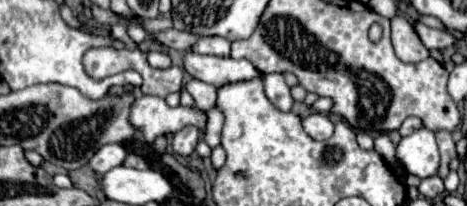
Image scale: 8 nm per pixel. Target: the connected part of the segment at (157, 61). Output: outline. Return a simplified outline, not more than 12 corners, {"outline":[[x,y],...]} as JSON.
{"outline":[[146,51],[146,59],[156,69],[168,69],[170,57],[162,51]]}

